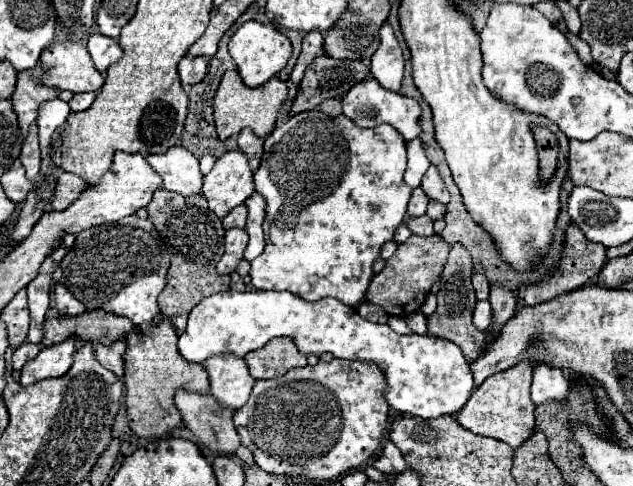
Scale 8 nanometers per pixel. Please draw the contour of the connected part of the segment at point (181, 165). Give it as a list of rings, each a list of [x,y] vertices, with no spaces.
[[[173,146],[165,154],[151,154],[147,162],[157,174],[161,174],[165,190],[183,196],[201,194],[203,174],[199,170],[199,160],[183,146]]]

